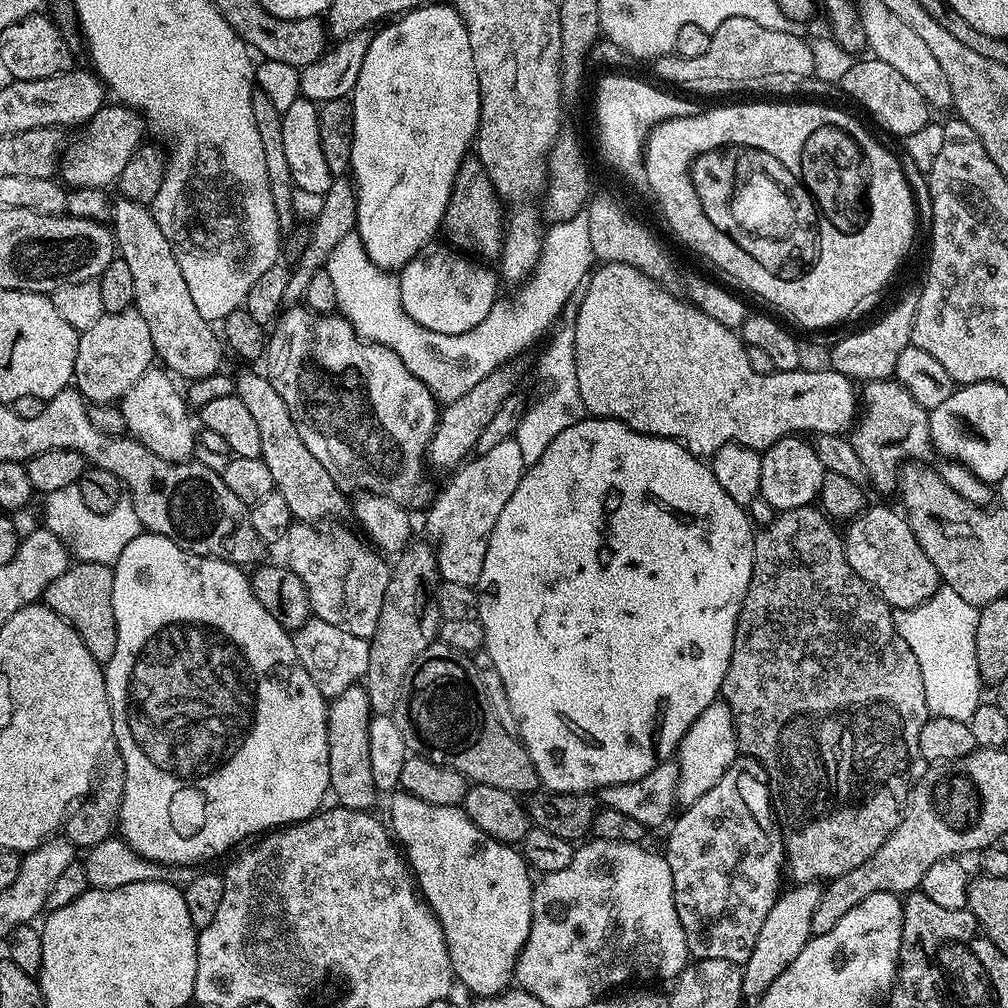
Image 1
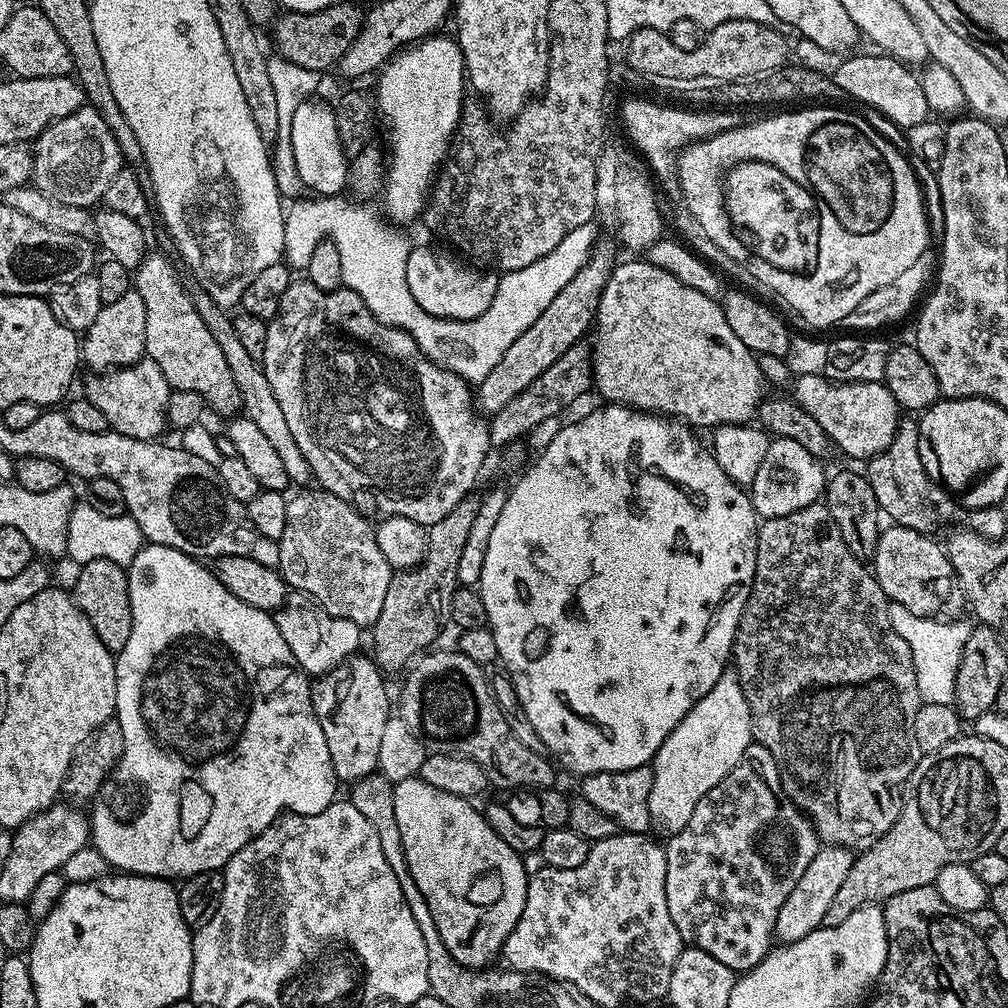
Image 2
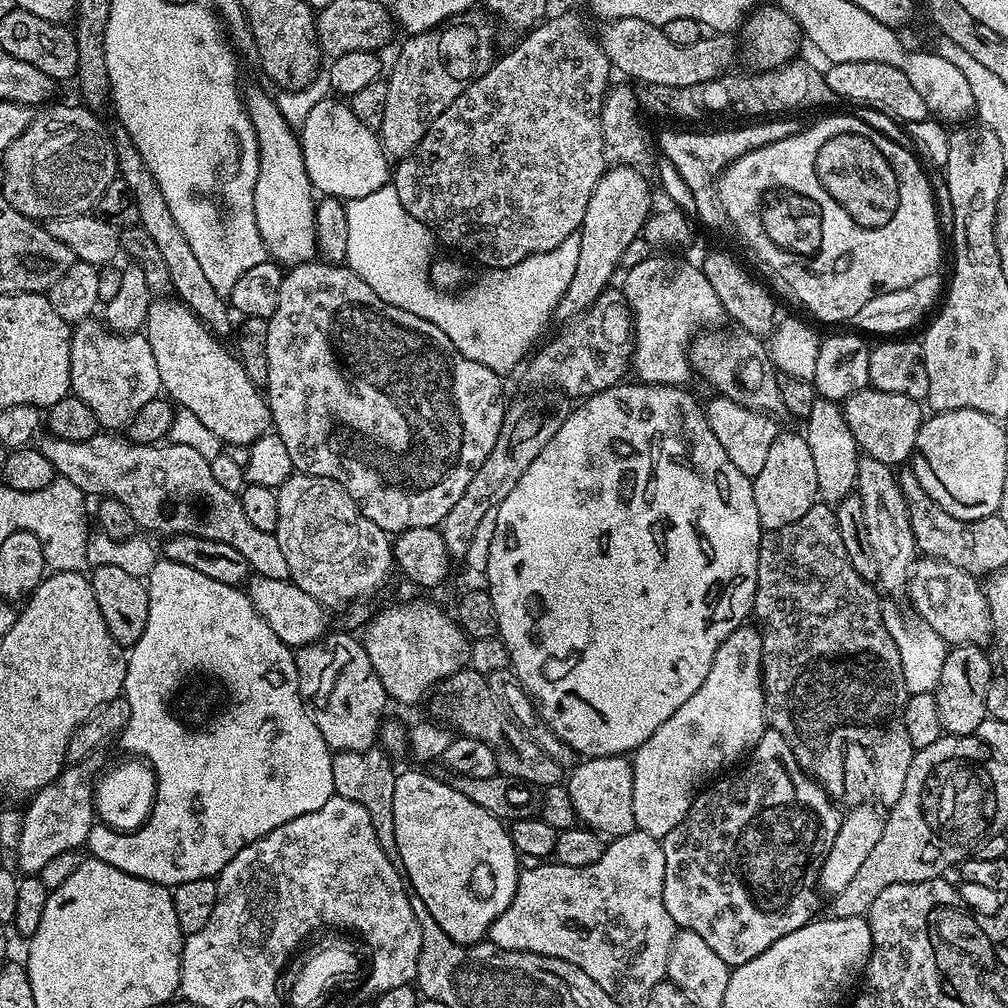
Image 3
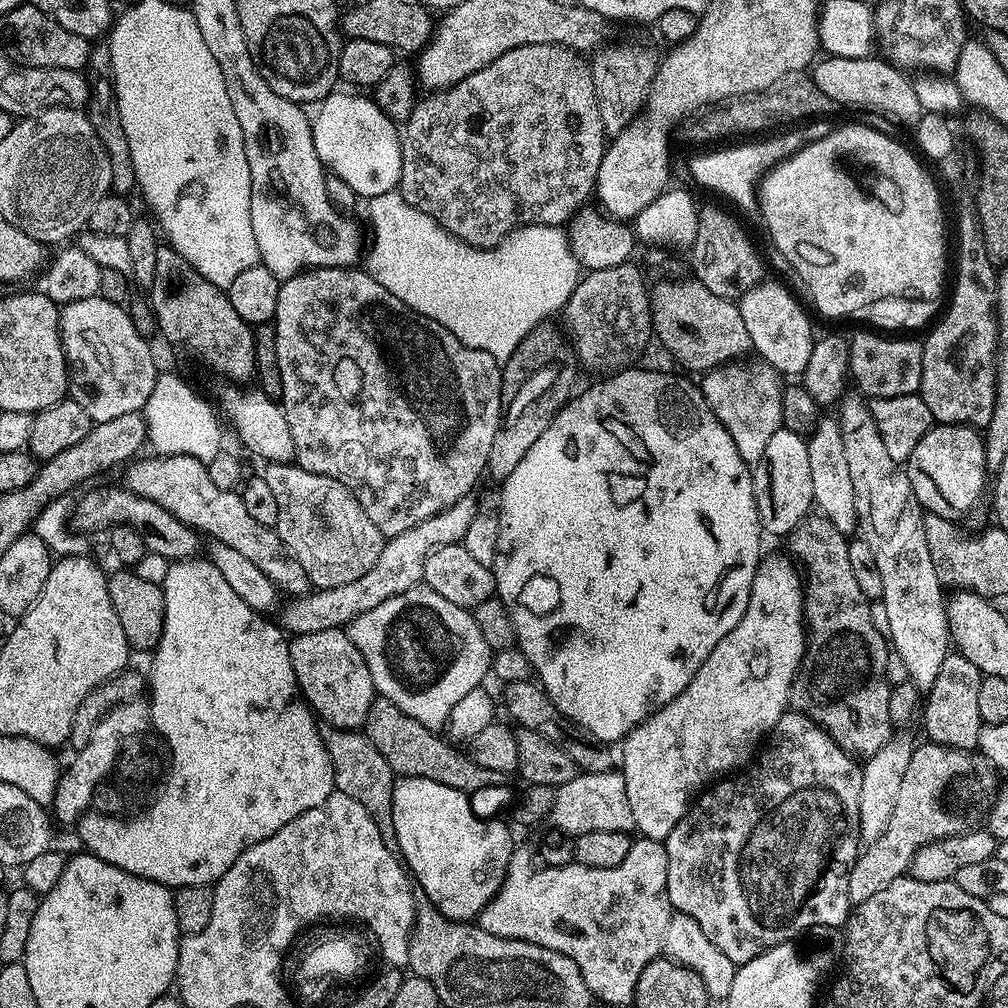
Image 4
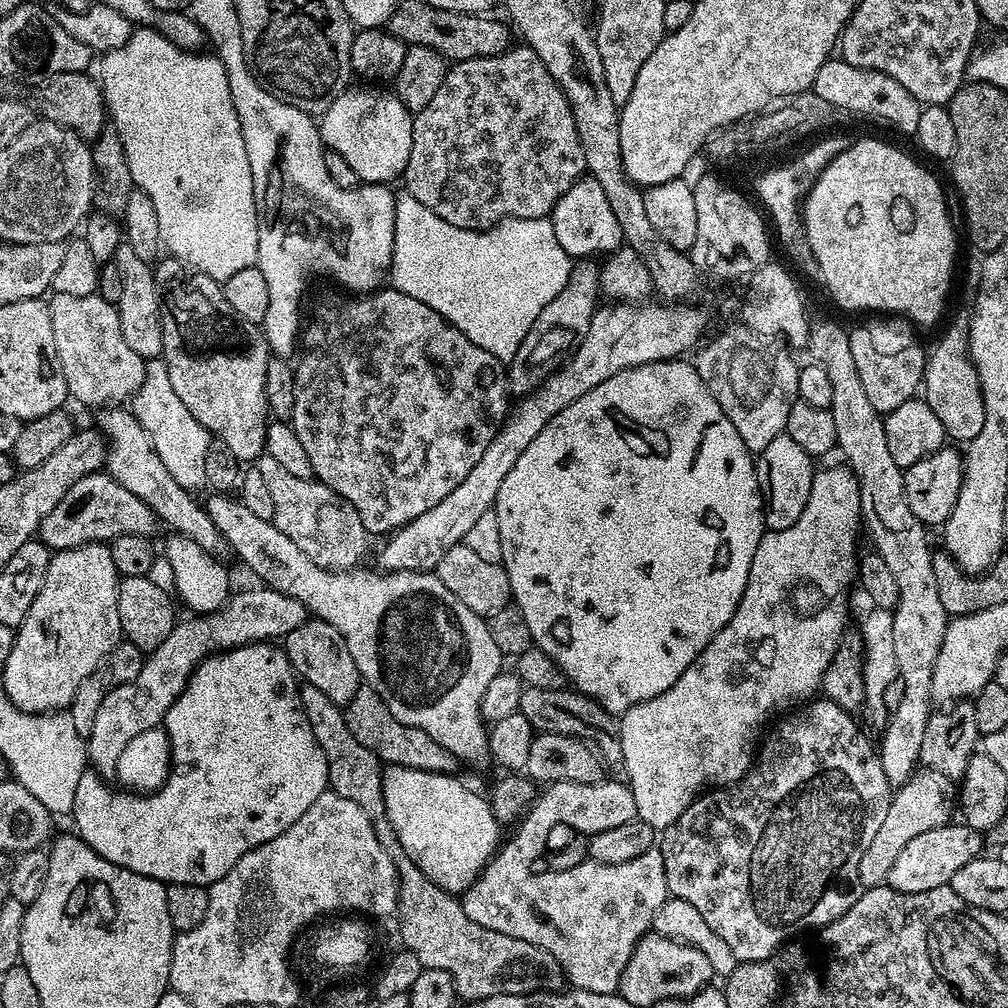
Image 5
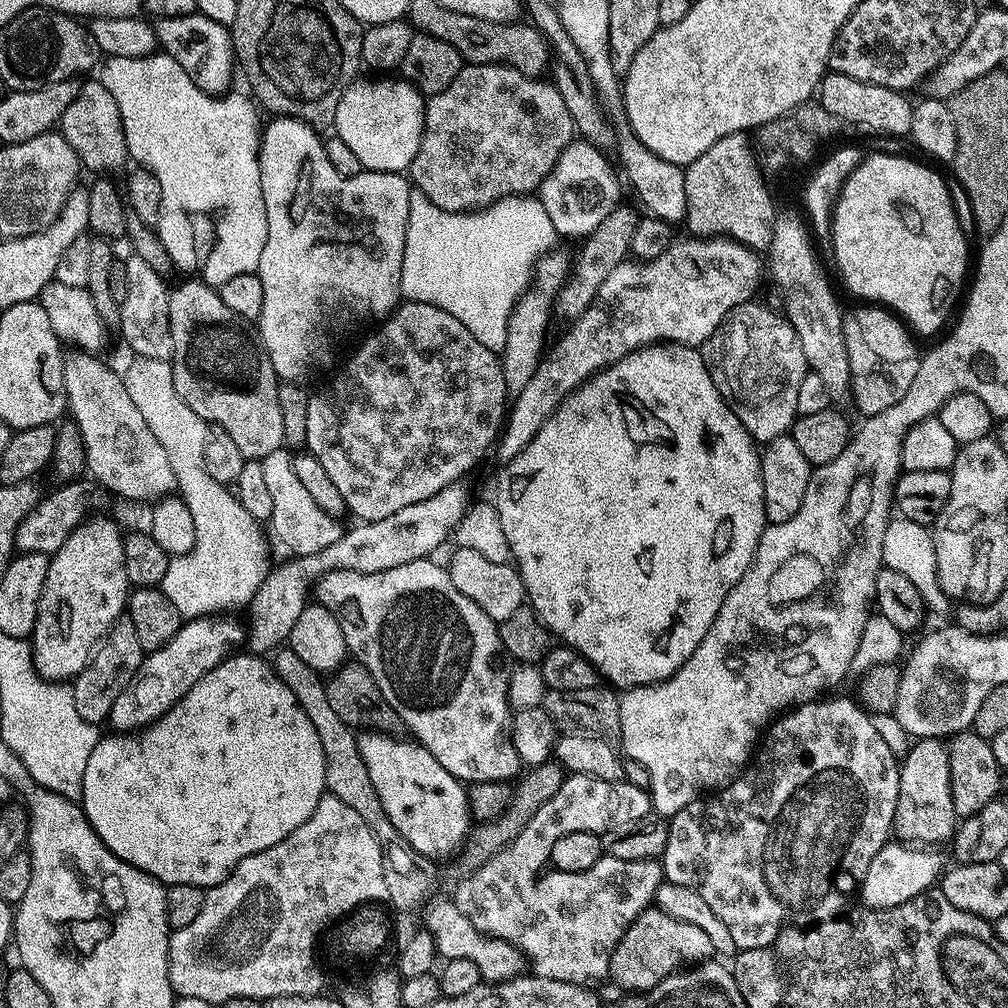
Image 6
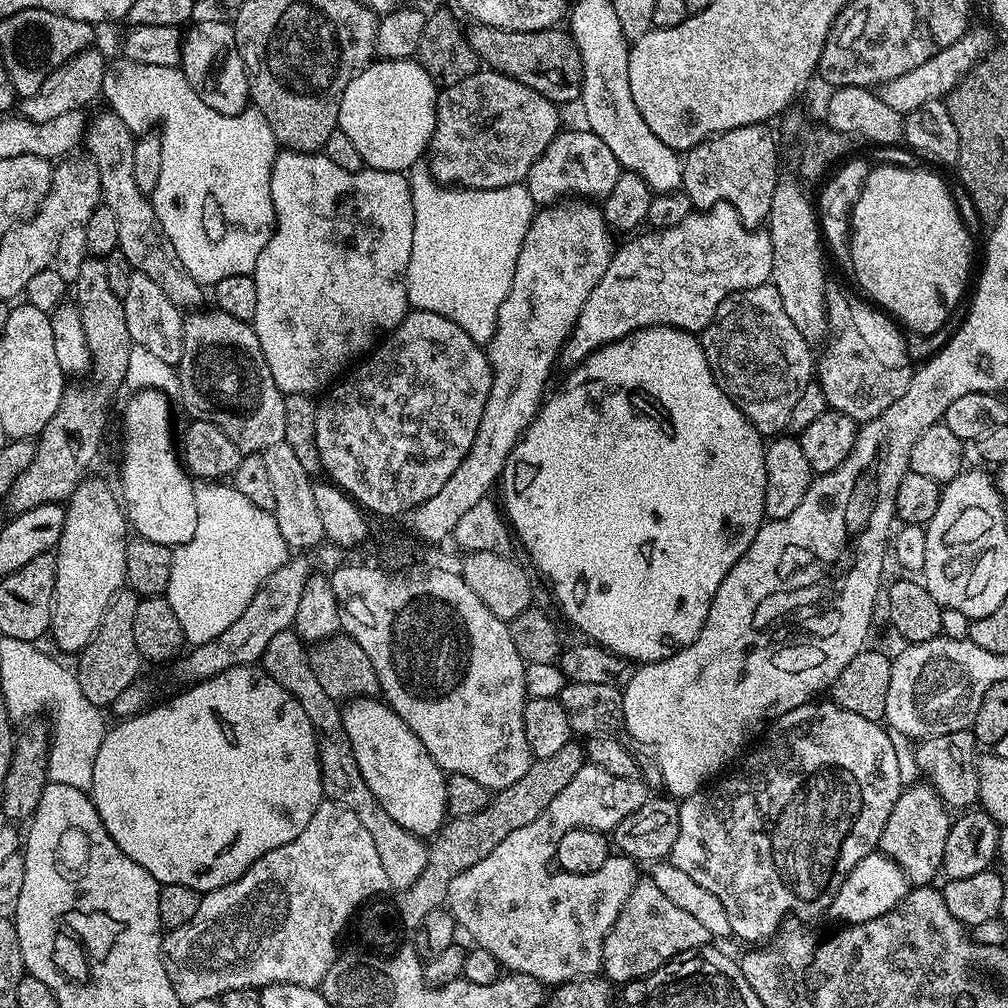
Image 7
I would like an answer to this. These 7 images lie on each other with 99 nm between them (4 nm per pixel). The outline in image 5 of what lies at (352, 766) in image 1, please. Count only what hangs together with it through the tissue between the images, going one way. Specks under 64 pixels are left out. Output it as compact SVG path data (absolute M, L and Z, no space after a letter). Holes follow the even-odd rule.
M309 618L298 630L290 630L290 634L283 637L282 647L292 664L292 670L303 683L318 686L330 702L347 706L354 698L354 694L362 686L358 666L354 666L354 657L346 647L346 638L338 634L330 622Z

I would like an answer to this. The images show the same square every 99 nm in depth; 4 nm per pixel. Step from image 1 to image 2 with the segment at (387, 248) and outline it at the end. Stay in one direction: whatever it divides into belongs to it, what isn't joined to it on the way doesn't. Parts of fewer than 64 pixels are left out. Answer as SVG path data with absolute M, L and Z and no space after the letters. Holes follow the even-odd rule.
M442 35L425 36L423 40L405 47L378 72L380 81L374 91L374 108L379 123L381 120L388 131L383 211L396 226L423 217L424 206L449 155L466 103L464 55L451 35Z

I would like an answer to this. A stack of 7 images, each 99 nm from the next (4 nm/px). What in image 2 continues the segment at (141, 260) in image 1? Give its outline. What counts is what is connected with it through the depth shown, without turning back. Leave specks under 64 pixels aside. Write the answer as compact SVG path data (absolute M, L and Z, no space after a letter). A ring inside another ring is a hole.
M156 252L145 255L144 261L134 269L134 291L142 294L142 303L146 305L146 346L144 347L147 359L153 360L162 370L169 389L181 392L190 390L204 399L205 405L216 412L230 412L236 414L241 411L238 386L234 386L234 377L230 375L230 366L226 366L226 358L218 342L214 342L214 334L206 330L206 322L202 322L202 314L192 301L192 292L184 289L176 268L163 256Z

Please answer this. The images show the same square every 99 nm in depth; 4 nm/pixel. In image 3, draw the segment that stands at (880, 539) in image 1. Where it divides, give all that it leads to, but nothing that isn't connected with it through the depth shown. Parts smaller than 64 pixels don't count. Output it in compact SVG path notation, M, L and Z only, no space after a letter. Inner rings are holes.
M920 558L911 580L908 581L907 599L912 599L916 612L934 634L944 639L949 646L957 644L987 645L993 639L992 615L988 605L987 591L972 573L962 570L945 560Z

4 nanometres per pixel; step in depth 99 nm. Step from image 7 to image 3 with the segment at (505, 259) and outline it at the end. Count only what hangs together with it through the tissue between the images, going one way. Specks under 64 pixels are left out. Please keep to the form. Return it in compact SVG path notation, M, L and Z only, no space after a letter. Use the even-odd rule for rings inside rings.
M385 186L373 192L363 193L357 196L355 200L347 201L346 230L348 231L346 234L347 267L352 268L354 274L358 274L358 278L362 278L362 282L366 282L366 286L370 286L370 290L374 290L374 294L378 294L378 298L382 298L382 302L390 302L390 306L398 306L398 310L410 310L410 314L418 314L418 318L426 318L426 322L434 322L434 326L438 326L438 330L442 330L442 334L446 334L446 338L450 338L450 342L454 342L454 346L463 356L474 358L474 362L482 362L482 366L490 366L490 370L501 374L507 374L519 362L520 358L527 352L528 347L539 336L548 319L550 321L553 319L562 294L566 294L566 286L570 286L570 278L574 278L574 266L578 263L578 246L580 245L579 235L571 236L570 238L566 238L566 242L558 242L558 246L554 246L552 250L527 256L525 260L509 268L494 268L485 271L483 273L485 276L478 277L472 285L469 283L467 286L451 292L441 290L433 285L430 279L430 265L434 259L434 253L432 253L434 237L426 225L418 222L418 218L406 214L406 206L402 206L402 202L398 202L398 190L395 186Z

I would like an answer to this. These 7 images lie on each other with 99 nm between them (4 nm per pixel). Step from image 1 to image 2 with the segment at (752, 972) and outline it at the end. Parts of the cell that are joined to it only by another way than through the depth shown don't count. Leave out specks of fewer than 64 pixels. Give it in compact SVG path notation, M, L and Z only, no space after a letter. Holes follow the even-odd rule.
M824 846L814 854L802 878L798 878L798 886L790 890L790 898L786 898L786 902L782 902L782 910L778 910L774 936L781 945L798 942L823 925L826 910L830 910L830 902L834 902L842 882L846 882L846 874L850 874L853 859L853 849L839 846Z

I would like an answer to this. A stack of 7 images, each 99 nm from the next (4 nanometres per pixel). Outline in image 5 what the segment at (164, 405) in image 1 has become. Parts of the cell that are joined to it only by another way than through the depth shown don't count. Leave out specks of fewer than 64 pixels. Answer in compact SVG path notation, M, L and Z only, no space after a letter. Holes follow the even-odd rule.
M55 294L51 299L47 301L47 306L50 310L50 322L54 326L56 363L64 375L69 397L88 408L96 408L95 410L120 406L131 401L144 380L146 361L134 354L134 350L130 350L126 343L126 338L122 338L120 314L116 311L115 304L106 302L98 294L86 298L77 298L74 294Z

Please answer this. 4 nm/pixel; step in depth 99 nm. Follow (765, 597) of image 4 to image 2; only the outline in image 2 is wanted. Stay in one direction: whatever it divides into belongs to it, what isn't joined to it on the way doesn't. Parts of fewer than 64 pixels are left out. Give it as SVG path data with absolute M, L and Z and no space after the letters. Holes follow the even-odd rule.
M725 670L718 678L718 682L714 682L714 686L710 686L710 694L698 698L698 702L690 710L690 714L686 714L686 718L682 718L682 722L678 722L678 726L674 726L674 730L670 730L666 742L662 742L662 746L656 751L656 757L652 759L650 765L652 785L650 786L650 798L648 799L651 831L657 837L661 836L660 838L667 838L678 834L678 830L682 830L686 826L686 822L690 822L690 814L694 814L694 806L698 806L698 802L702 802L702 798L706 794L710 794L710 790L714 790L714 786L718 786L718 782L722 782L722 778L726 778L726 774L730 774L730 770L734 770L734 766L738 766L738 762L746 754L746 746L750 746L752 743L754 743L752 738L752 719L750 718L750 706L746 702L746 694L742 690L740 680L737 678L735 671Z

